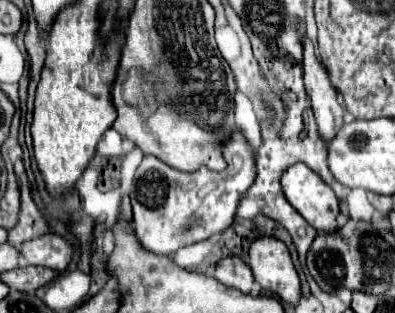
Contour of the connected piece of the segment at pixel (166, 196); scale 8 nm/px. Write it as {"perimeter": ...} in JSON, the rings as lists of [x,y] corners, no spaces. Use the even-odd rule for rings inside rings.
{"perimeter":[[[237,130],[233,132],[229,144],[223,146],[225,150],[225,162],[227,168],[223,172],[209,172],[207,168],[201,168],[193,174],[185,174],[185,172],[175,172],[171,170],[167,164],[161,164],[161,160],[157,160],[155,156],[145,156],[141,166],[135,172],[133,178],[133,190],[131,190],[131,206],[133,206],[133,224],[135,224],[135,236],[139,240],[139,244],[153,252],[153,254],[175,254],[179,248],[187,246],[187,244],[195,244],[201,242],[205,238],[209,238],[211,234],[217,234],[221,230],[225,230],[235,216],[237,210],[237,200],[241,198],[241,194],[245,194],[251,184],[253,184],[253,152],[245,142],[245,136]],[[183,184],[191,184],[191,190],[185,192],[181,186]]]}

